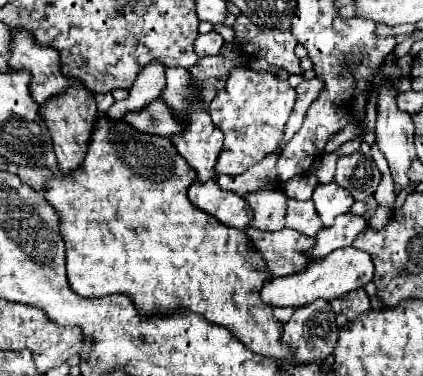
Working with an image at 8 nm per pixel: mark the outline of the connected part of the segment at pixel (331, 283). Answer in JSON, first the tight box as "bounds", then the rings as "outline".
{"bounds":[261,247,373,309],"outline":[[[343,247],[343,249],[329,253],[323,259],[315,259],[315,261],[307,263],[301,271],[297,271],[293,275],[273,277],[271,281],[267,281],[263,285],[261,299],[263,299],[263,303],[267,303],[271,307],[295,307],[295,309],[309,305],[315,299],[325,299],[331,303],[333,299],[339,299],[359,287],[365,287],[371,279],[373,279],[371,255],[367,255],[365,251],[355,249],[355,247]]]}

